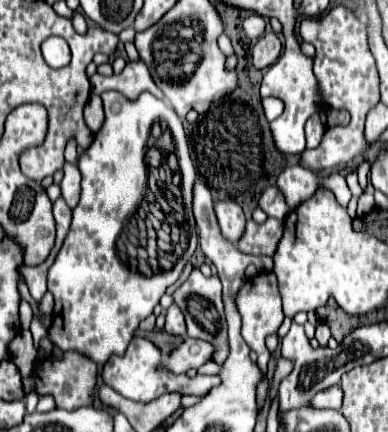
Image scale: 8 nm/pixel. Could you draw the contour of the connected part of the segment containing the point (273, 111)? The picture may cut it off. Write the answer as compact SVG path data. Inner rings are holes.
M264 98L262 106L264 106L264 114L270 122L282 114L282 102L278 98Z

